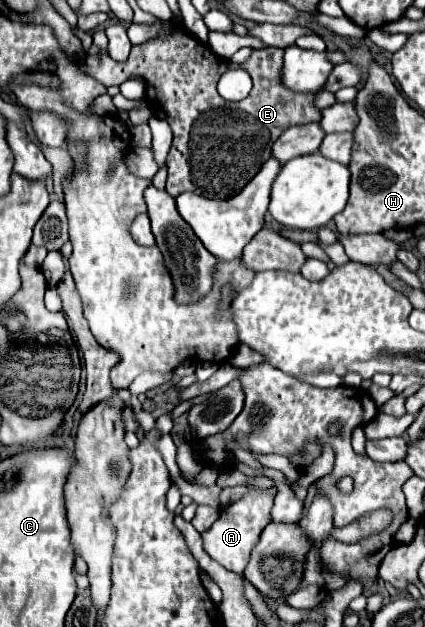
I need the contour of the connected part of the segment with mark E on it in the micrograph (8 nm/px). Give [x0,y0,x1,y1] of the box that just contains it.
[80,26,322,200]

